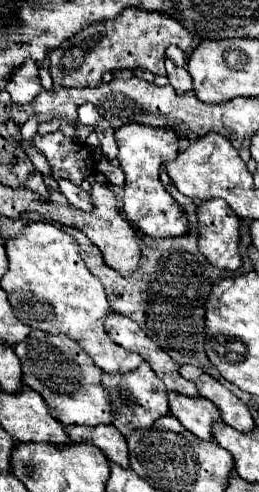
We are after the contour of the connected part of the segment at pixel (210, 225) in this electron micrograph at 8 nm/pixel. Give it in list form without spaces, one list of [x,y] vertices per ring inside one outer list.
[[[221,198],[205,200],[197,206],[199,252],[221,270],[237,270],[239,256],[239,218]]]

